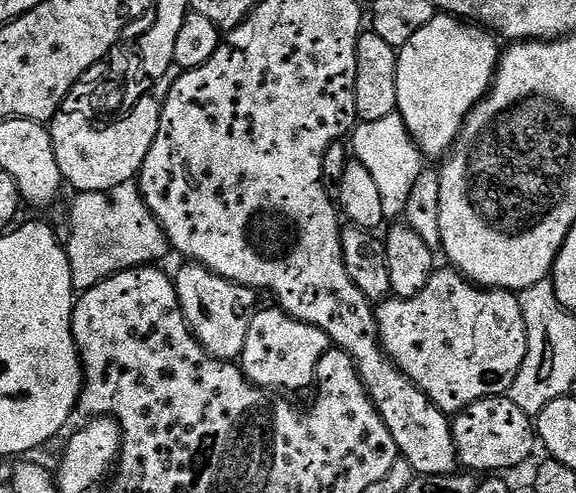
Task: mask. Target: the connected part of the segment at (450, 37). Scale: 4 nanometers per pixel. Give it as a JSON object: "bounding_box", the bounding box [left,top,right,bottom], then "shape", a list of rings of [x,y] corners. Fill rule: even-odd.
{"bounding_box":[397,16,501,159],"shape":[[[436,16],[398,51],[397,112],[428,159],[442,159],[450,151],[469,112],[491,89],[501,57],[498,44],[496,35],[478,25]]]}

